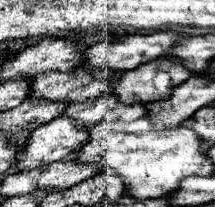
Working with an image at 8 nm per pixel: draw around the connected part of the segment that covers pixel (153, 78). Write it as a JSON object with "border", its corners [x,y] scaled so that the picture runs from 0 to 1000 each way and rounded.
{"border":[[[749,271],[730,290],[656,309],[628,338],[591,338],[581,357],[563,357],[553,406],[535,406],[516,444],[563,464],[581,502],[721,493],[758,483],[767,464],[795,464],[795,425],[888,367],[898,348],[860,329],[842,280]]]}

